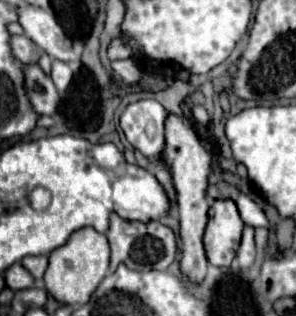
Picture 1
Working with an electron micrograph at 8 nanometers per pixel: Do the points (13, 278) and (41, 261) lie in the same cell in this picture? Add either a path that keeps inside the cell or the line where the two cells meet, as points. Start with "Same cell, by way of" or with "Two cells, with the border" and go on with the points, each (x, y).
Two cells, with the border (21, 263), (22, 266), (24, 266), (24, 268), (26, 268), (26, 270), (30, 272), (32, 278), (34, 278), (36, 286)

